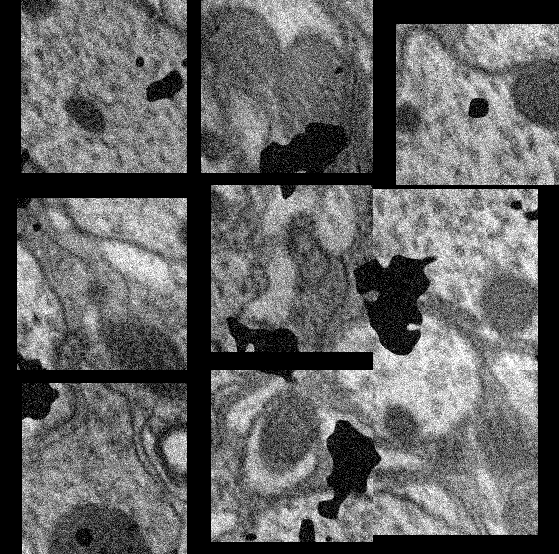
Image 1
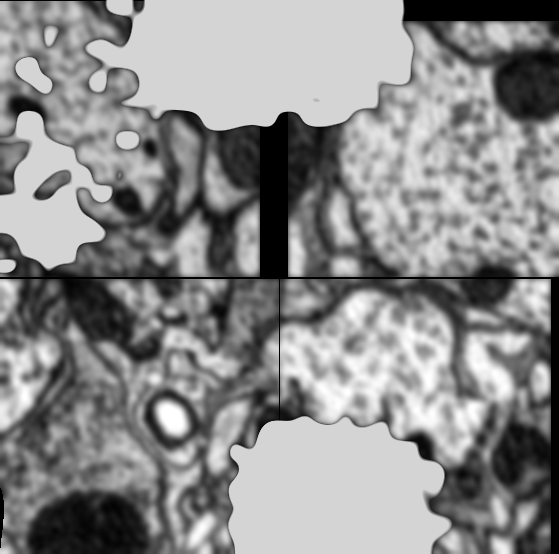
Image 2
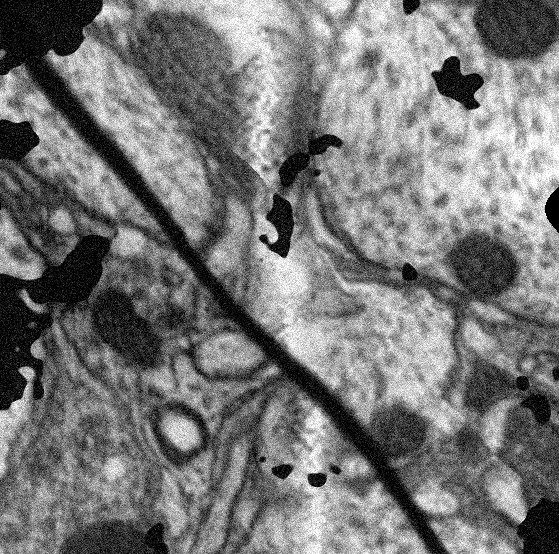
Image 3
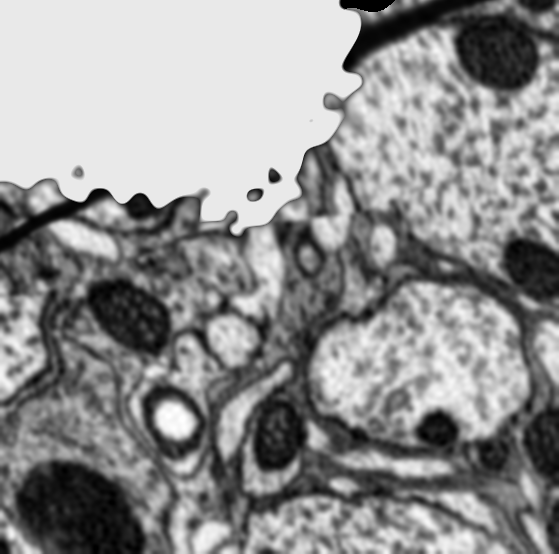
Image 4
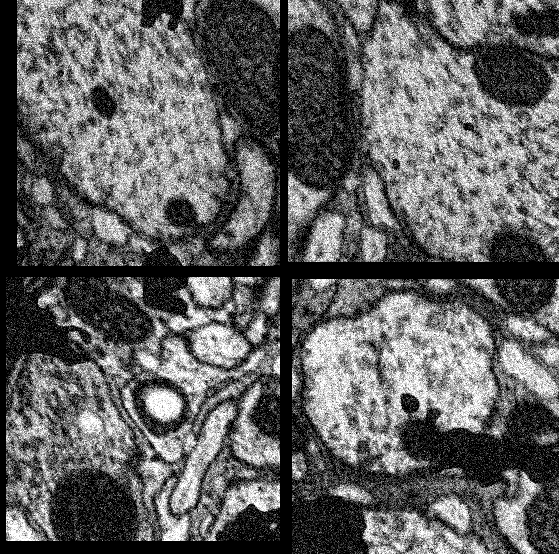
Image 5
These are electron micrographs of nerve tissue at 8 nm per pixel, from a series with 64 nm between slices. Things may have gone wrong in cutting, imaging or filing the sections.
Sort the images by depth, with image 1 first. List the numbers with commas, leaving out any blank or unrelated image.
1, 4, 2, 5, 3

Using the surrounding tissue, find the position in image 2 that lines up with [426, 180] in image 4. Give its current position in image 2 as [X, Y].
[437, 206]

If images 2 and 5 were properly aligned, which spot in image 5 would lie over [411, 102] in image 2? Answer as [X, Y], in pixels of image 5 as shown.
[412, 89]

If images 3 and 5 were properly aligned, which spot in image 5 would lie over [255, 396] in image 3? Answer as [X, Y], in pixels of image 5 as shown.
[236, 383]

